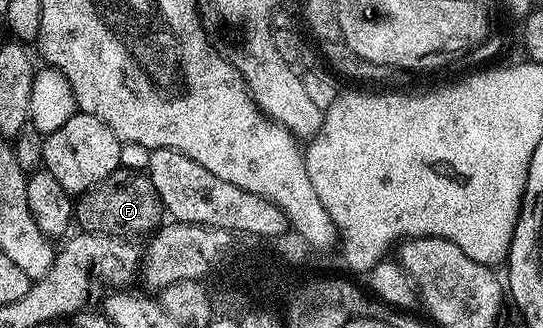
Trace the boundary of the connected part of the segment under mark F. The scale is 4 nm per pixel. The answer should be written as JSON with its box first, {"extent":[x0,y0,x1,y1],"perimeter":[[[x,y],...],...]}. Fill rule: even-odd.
{"extent":[75,166,164,238],"perimeter":[[[122,166],[97,186],[82,193],[75,204],[75,220],[82,231],[99,232],[102,236],[116,238],[146,237],[160,227],[164,216],[163,203],[152,180],[138,169]]]}

